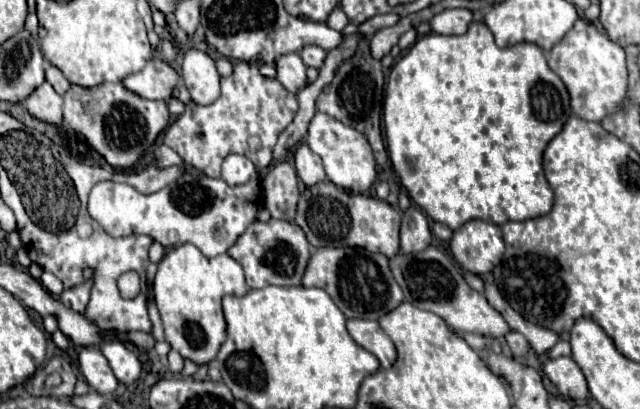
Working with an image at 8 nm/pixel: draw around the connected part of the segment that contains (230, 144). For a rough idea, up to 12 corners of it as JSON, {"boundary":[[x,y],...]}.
{"boundary":[[234,66],[218,100],[186,110],[162,142],[210,178],[230,152],[272,160],[296,96]]}

